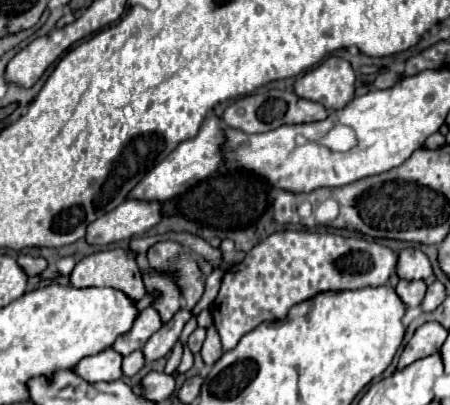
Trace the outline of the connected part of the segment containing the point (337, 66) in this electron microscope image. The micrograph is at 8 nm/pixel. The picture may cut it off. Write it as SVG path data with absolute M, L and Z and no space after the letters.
M327 58L317 68L305 72L295 86L299 98L323 104L325 108L343 108L355 94L355 72L343 58Z

